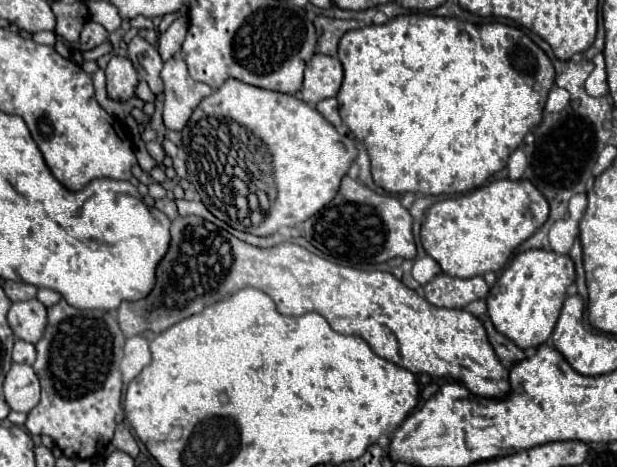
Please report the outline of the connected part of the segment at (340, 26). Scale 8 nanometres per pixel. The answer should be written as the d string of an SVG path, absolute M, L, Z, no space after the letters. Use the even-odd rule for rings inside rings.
M316 16L314 26L316 26L316 34L318 34L318 52L328 54L328 56L336 56L338 40L342 38L342 34L348 30L360 28L360 22Z

